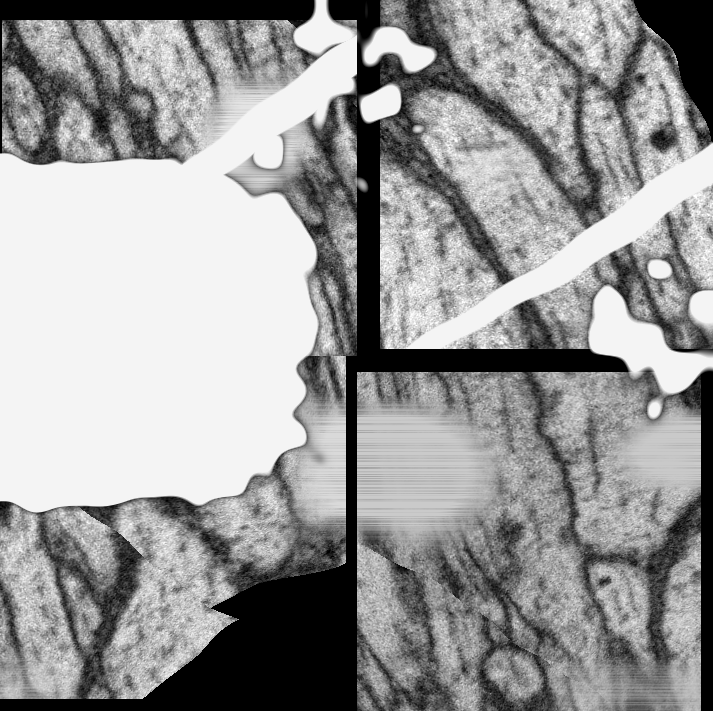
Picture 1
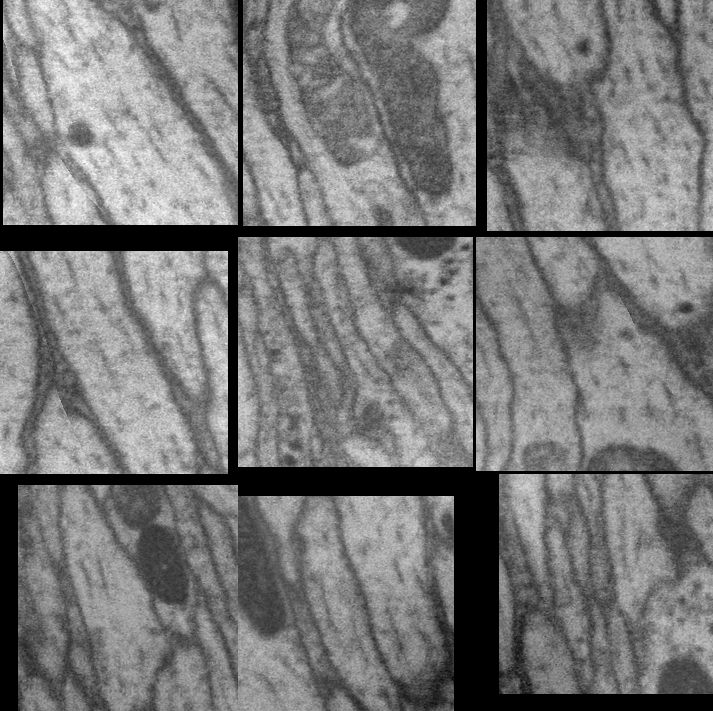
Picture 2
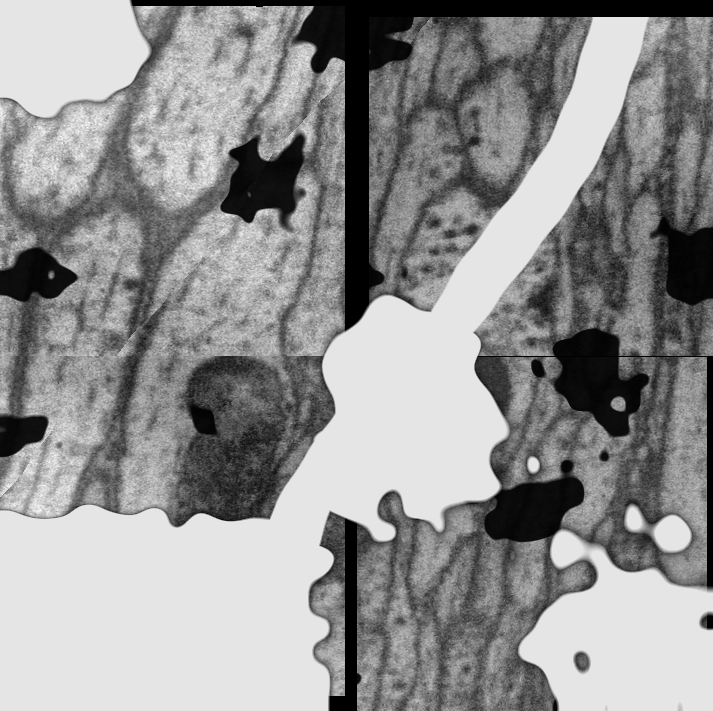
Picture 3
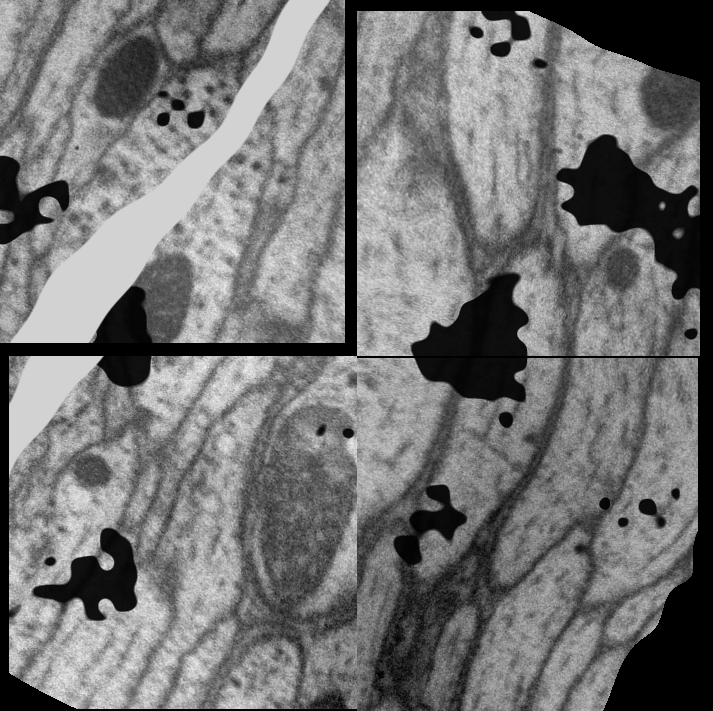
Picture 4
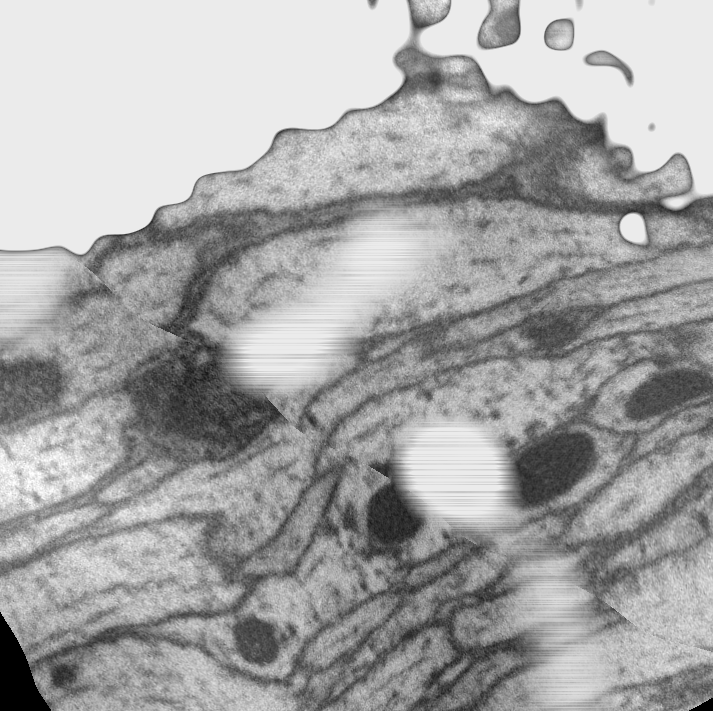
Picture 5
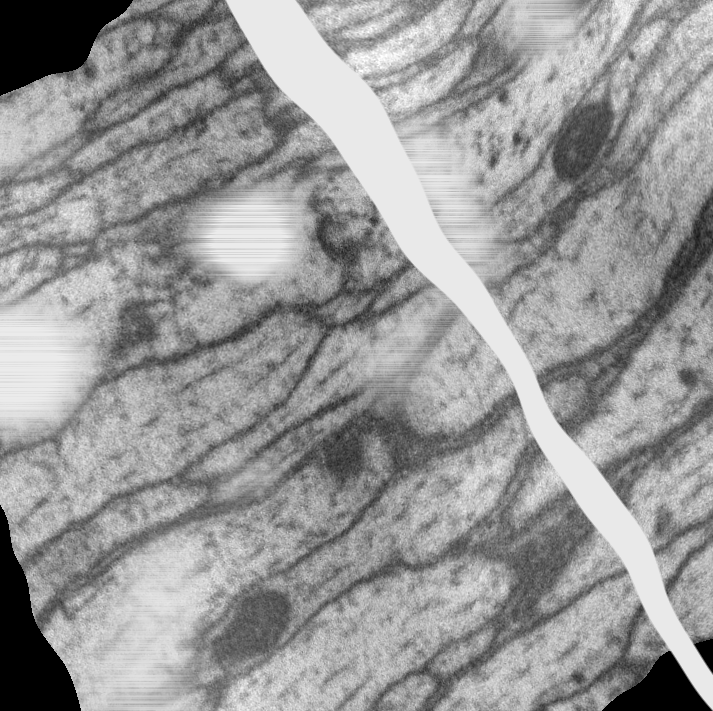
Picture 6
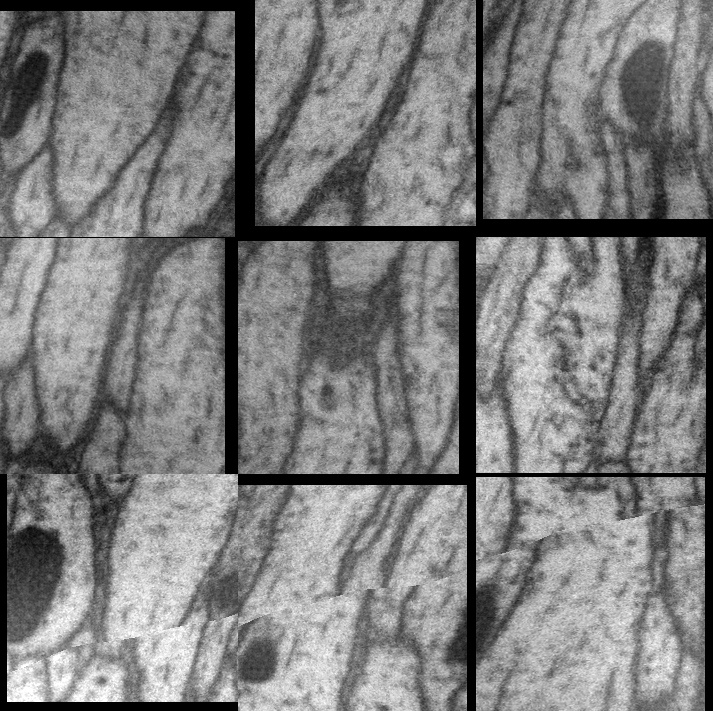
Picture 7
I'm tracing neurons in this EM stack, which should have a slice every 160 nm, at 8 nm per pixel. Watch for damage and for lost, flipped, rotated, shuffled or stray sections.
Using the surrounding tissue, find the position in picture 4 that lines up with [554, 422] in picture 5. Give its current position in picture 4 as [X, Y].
[179, 66]

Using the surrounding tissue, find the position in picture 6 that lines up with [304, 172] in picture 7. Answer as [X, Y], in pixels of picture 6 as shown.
[680, 362]

